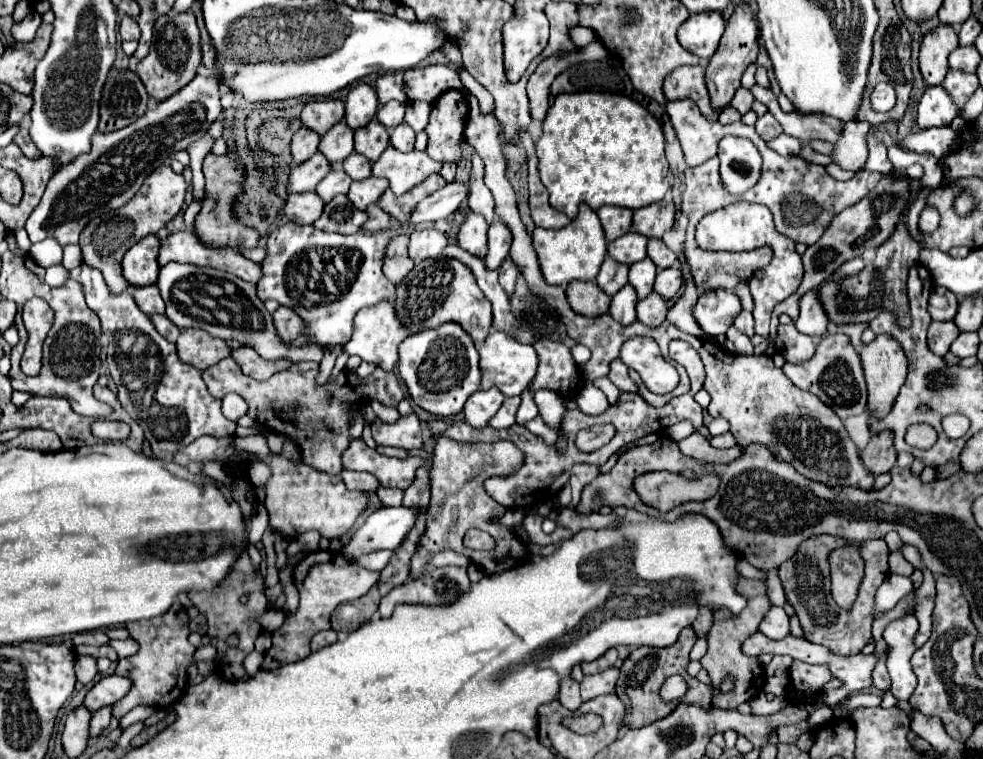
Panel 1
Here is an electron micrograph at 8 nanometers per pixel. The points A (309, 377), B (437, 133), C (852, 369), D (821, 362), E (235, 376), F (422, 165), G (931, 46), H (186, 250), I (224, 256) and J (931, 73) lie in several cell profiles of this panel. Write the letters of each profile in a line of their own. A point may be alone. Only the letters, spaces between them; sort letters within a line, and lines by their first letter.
A E
B
C D
F
G J
H I

